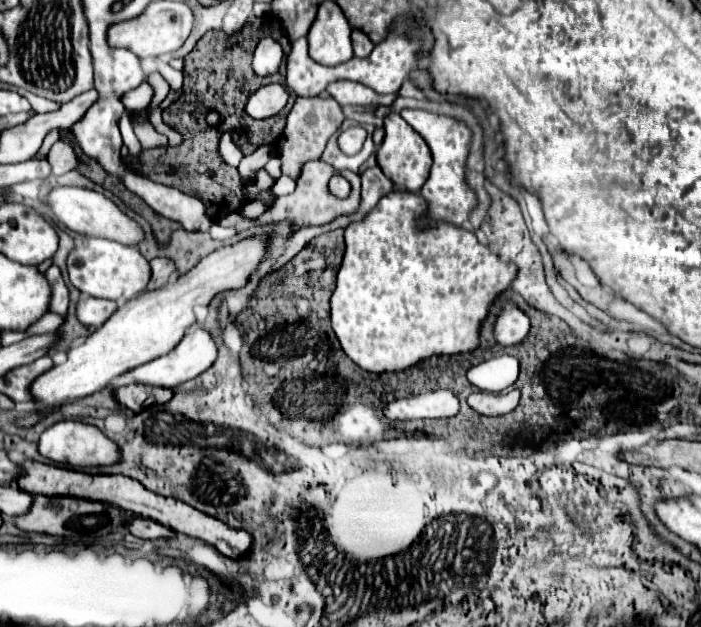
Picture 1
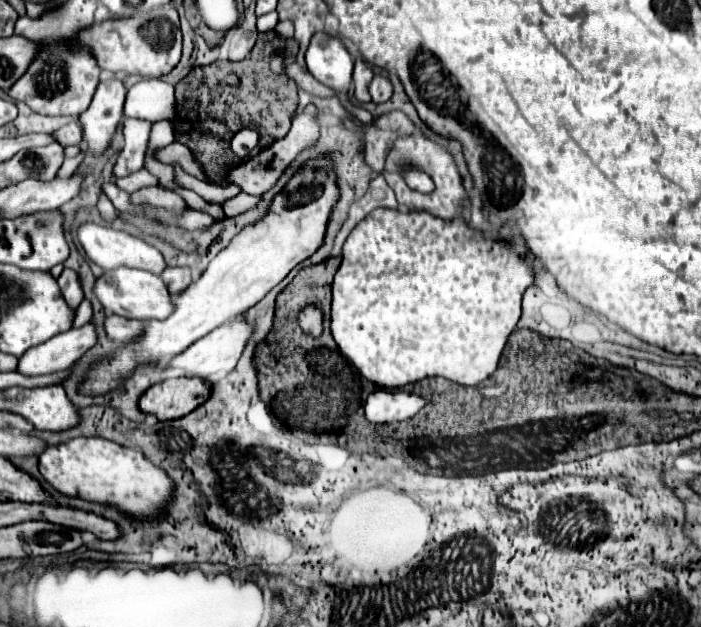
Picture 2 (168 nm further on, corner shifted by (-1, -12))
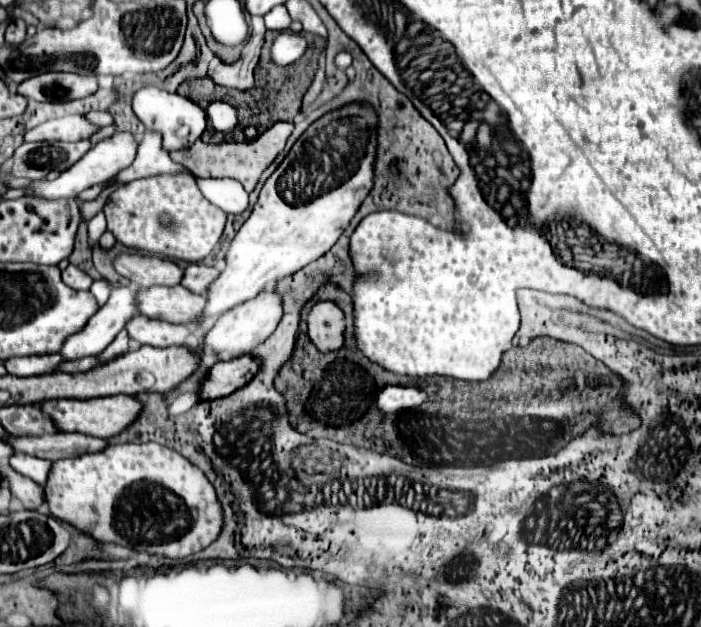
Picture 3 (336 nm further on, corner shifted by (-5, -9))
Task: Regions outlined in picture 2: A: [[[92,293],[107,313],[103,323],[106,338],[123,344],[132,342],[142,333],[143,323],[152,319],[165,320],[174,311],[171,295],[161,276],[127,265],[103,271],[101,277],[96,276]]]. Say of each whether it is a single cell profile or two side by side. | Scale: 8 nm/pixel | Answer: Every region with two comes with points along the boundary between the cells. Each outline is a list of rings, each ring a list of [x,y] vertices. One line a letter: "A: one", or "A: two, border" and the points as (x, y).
A: two, border (107, 313), (137, 318), (142, 323)

